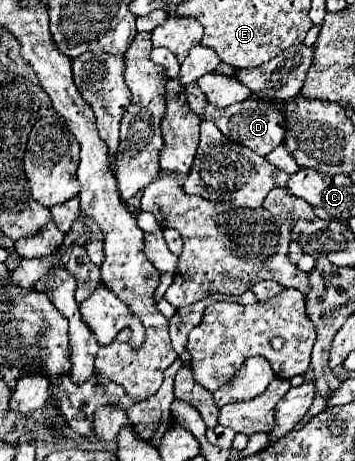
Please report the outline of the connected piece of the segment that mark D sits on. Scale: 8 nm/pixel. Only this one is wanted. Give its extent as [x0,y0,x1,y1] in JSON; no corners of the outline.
[203,100,285,156]

